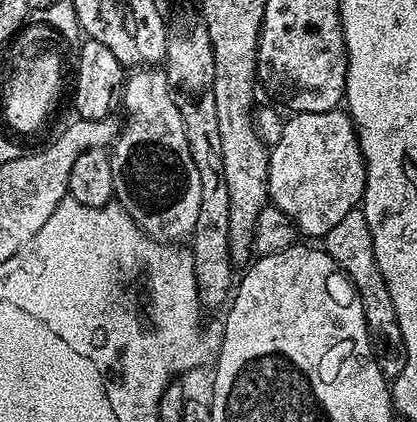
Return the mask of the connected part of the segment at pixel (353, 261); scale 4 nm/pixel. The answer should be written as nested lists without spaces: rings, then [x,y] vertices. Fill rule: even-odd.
[[[360,208],[351,210],[323,238],[323,248],[335,259],[335,263],[349,277],[349,282],[357,288],[359,299],[363,303],[365,322],[370,330],[381,337],[400,338],[401,328],[397,325],[395,303],[391,303],[391,291],[387,291],[387,283],[383,283],[383,275],[379,271],[379,263],[375,263],[375,251],[371,239],[371,227],[367,227],[367,219]]]

